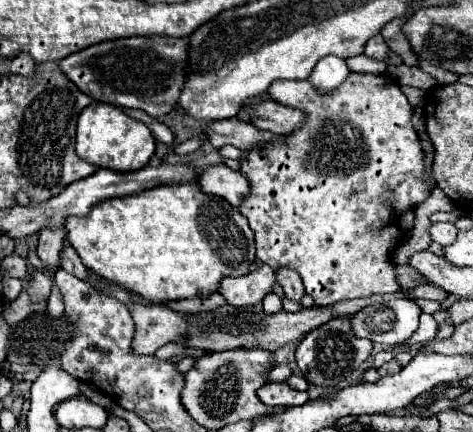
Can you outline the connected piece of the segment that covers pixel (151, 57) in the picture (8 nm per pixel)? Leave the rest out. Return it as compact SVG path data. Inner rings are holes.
M125 38L89 46L57 62L61 72L87 96L123 108L139 108L157 118L167 114L179 96L187 66L187 38Z

